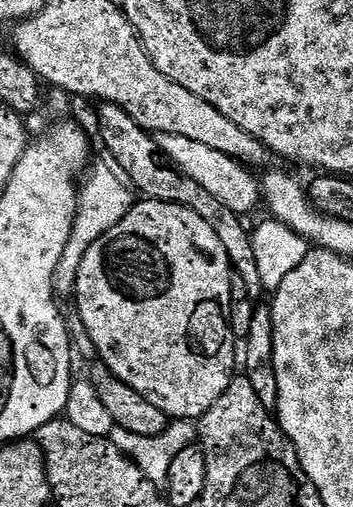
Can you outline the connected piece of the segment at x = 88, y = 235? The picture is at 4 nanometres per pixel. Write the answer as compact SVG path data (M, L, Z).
M101 162L92 165L91 171L80 185L77 194L77 217L73 223L71 238L67 238L63 258L59 258L59 266L53 275L53 291L58 297L72 297L76 293L79 266L83 266L87 250L91 250L91 246L95 246L95 242L99 242L99 238L103 238L103 234L111 230L111 226L119 226L119 222L123 222L123 218L133 208L134 203L135 192L132 187L119 182Z

